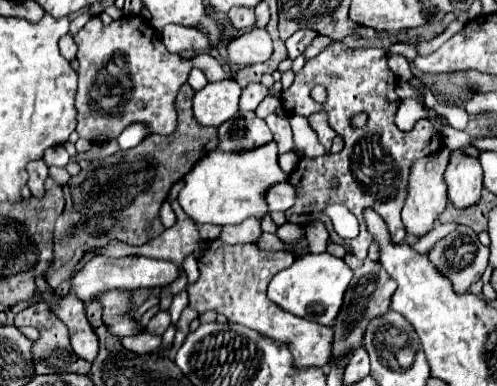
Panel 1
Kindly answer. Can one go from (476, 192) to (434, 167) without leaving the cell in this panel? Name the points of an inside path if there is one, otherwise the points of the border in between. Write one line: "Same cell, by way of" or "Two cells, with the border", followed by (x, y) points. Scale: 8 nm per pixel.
Two cells, with the border (449, 203), (449, 198), (447, 195), (447, 184), (444, 180), (444, 174), (449, 164), (451, 151)

